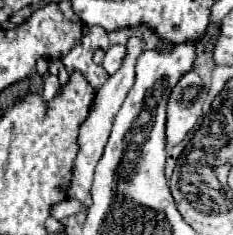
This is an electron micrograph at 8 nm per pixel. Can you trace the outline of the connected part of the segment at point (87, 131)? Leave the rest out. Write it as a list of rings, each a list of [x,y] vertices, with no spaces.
[[[131,36],[125,44],[127,52],[125,52],[125,58],[123,58],[123,64],[121,68],[109,76],[109,80],[105,82],[105,86],[101,86],[101,90],[97,90],[97,96],[95,96],[95,102],[91,106],[91,112],[87,116],[87,120],[81,124],[81,132],[79,132],[79,154],[75,158],[75,174],[73,174],[73,182],[71,182],[71,188],[67,190],[67,194],[71,194],[69,198],[77,198],[79,202],[87,202],[89,198],[89,192],[91,192],[91,184],[93,184],[93,172],[95,172],[95,166],[97,162],[101,160],[101,154],[103,154],[103,148],[109,140],[109,134],[111,134],[111,126],[113,126],[113,120],[123,104],[123,100],[127,98],[133,82],[135,82],[135,62],[137,58],[141,56],[143,52],[143,40],[139,36]]]

